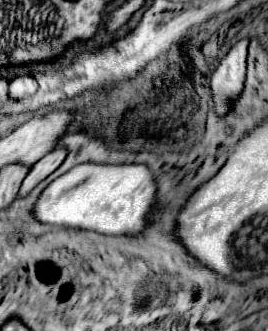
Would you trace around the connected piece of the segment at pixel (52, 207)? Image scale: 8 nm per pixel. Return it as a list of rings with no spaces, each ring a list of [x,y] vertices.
[[[80,163],[40,191],[32,207],[32,217],[40,223],[104,235],[136,235],[146,225],[146,213],[154,203],[154,191],[156,185],[146,165]]]

